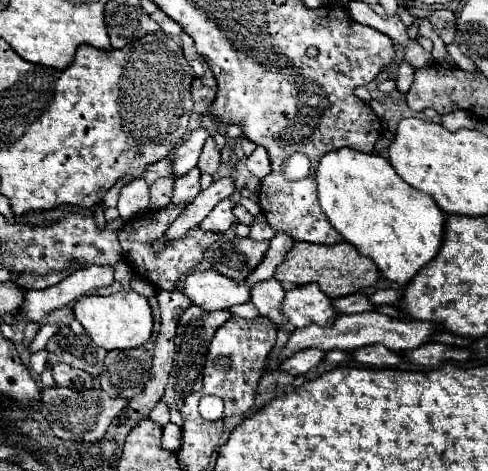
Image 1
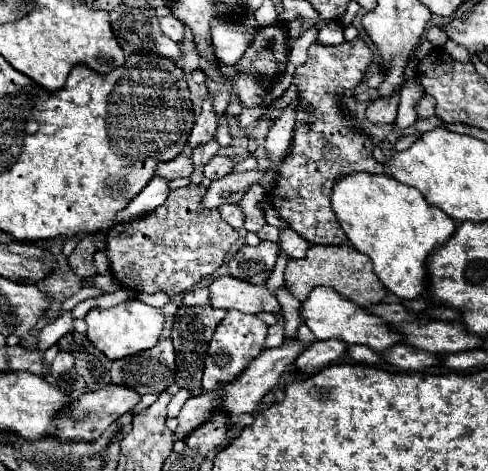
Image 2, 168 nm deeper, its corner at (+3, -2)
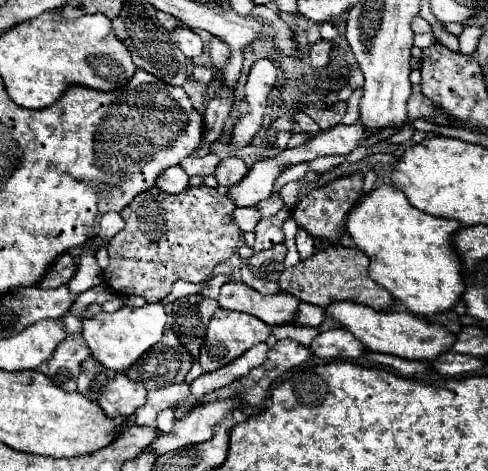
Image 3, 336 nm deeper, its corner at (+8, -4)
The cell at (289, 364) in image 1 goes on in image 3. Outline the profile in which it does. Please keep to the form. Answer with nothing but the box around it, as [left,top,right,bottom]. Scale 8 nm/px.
[308,328,366,360]

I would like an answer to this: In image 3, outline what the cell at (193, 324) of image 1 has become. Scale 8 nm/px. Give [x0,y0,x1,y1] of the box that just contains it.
[172,296,218,360]

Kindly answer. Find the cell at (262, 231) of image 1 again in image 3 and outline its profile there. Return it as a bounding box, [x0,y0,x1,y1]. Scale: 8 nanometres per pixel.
[254,208,290,252]

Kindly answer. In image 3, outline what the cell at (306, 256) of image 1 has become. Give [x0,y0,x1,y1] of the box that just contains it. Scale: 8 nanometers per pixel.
[280,246,392,310]

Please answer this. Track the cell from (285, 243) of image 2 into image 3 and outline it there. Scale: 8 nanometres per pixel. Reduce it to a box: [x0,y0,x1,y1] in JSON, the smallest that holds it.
[296,230,322,260]

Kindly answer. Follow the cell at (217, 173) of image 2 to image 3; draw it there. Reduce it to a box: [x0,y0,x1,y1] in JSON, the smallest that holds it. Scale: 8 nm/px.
[214,158,248,186]

